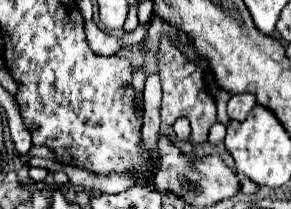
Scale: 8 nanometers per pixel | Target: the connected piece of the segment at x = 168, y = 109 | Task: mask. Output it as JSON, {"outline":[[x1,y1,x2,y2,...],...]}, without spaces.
{"outline":[[163,36,161,48,159,48,159,78,163,84,163,104,161,104,161,122,163,124,173,124,177,118,187,116,191,122,191,140,193,142,205,142,209,128,217,120,217,108,215,100,207,94,205,80,203,80,203,70,199,64,189,62,177,48,175,44]]}

